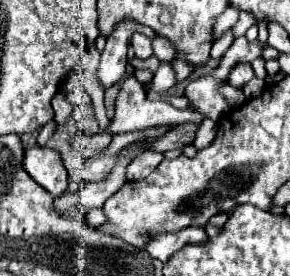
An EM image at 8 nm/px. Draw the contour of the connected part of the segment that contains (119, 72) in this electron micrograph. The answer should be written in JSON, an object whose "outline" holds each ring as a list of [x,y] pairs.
{"outline":[[[122,21],[116,31],[108,37],[104,51],[100,53],[98,63],[98,81],[104,89],[110,89],[114,83],[122,81],[126,75],[126,45],[134,33],[146,33],[148,27],[136,25],[132,21]]]}

